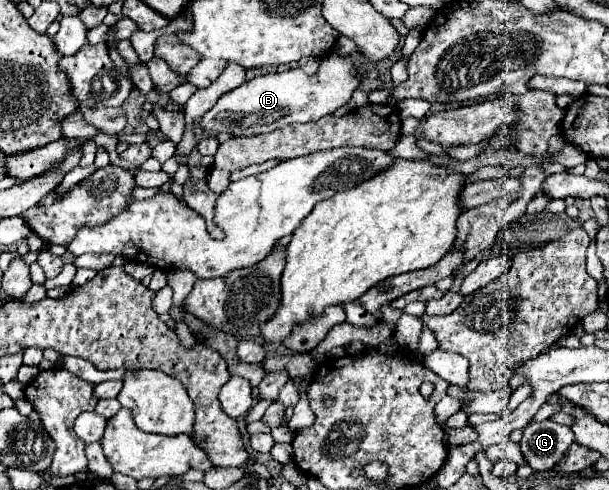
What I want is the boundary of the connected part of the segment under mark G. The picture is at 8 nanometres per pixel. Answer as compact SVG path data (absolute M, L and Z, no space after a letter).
M553 420L529 422L523 428L523 438L519 448L525 456L525 462L535 470L551 470L565 454L569 444L575 440L569 426L557 424Z

